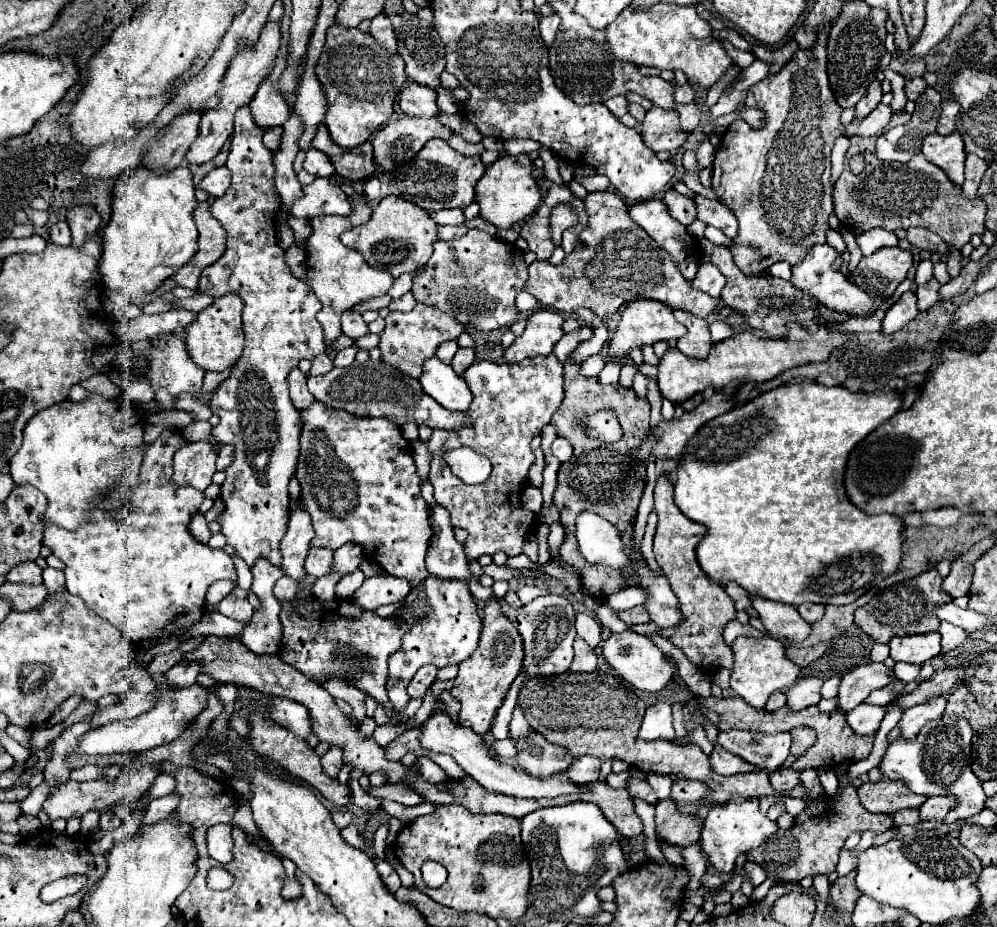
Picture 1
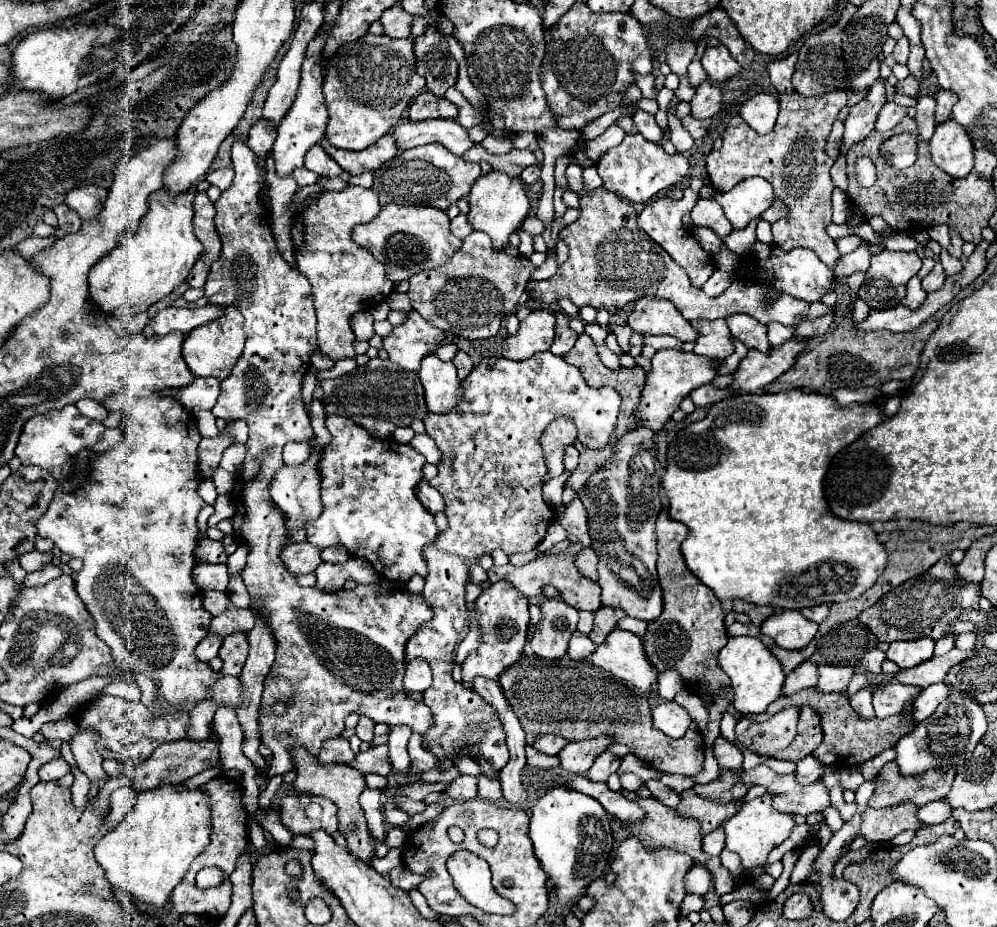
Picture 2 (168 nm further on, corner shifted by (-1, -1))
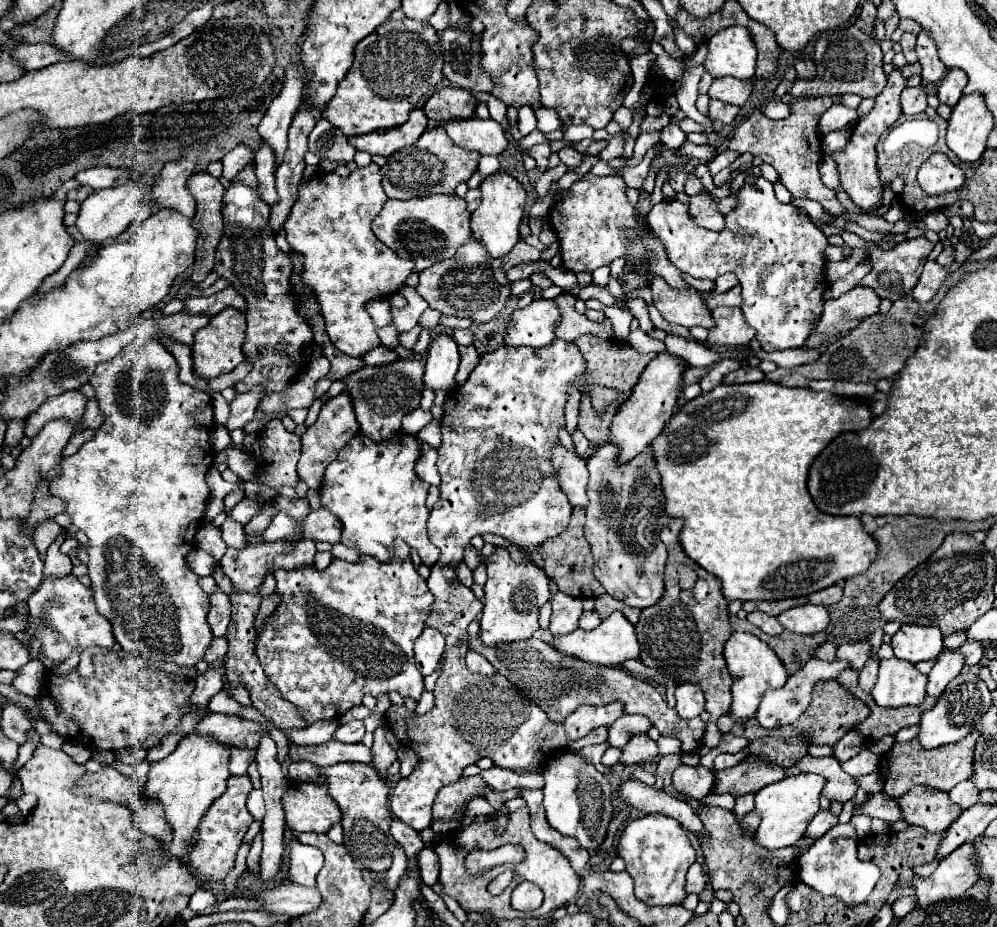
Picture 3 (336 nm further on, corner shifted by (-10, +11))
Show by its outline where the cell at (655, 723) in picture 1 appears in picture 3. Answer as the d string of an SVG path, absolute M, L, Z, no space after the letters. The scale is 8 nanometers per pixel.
M682 683L676 689L676 713L682 719L694 719L704 711L704 693L692 685L692 683Z

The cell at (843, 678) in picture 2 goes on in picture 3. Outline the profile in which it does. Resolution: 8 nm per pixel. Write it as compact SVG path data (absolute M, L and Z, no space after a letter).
M862 641L862 643L844 643L844 645L838 647L838 659L848 661L850 669L862 671L868 657L870 657L868 651L870 651L870 645L866 641Z

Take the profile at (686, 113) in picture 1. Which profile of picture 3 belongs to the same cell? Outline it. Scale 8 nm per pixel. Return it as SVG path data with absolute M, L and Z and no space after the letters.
M716 77L708 95L730 105L744 105L752 93L752 79L734 79L734 77Z

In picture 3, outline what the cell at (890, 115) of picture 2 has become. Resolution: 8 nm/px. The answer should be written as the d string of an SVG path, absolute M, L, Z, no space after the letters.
M912 87L904 89L900 95L900 105L904 115L918 115L926 109L926 93L924 87Z

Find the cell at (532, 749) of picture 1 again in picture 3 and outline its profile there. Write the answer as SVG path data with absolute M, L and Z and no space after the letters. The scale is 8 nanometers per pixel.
M622 715L612 725L608 725L608 745L610 747L622 747L630 737L646 733L650 729L650 721L642 715Z

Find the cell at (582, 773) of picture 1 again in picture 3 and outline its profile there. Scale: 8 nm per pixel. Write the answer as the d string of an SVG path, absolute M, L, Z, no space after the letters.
M634 735L624 747L622 747L622 757L620 765L634 765L634 763L644 763L648 757L654 757L658 753L656 741L652 741L648 735Z

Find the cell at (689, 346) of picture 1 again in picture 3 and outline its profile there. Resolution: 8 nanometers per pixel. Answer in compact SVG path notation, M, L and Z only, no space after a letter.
M716 307L712 309L712 317L716 325L708 329L710 345L732 345L742 347L754 339L754 329L750 329L744 321L744 313L740 307Z

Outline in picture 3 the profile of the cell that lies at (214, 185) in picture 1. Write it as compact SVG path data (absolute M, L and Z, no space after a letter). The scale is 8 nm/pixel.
M238 145L236 149L232 149L230 153L224 155L224 159L222 159L222 165L224 165L222 177L232 181L236 177L236 173L240 169L244 169L246 163L252 163L252 161L254 161L254 151L248 149L246 145Z

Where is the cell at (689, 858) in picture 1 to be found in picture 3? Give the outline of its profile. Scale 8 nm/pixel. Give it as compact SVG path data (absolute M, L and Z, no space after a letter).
M750 793L750 795L742 795L742 797L738 797L738 799L736 799L736 805L734 805L732 813L736 815L736 819L738 819L738 821L742 821L742 819L744 819L744 815L746 815L746 813L750 813L752 809L754 809L754 795Z

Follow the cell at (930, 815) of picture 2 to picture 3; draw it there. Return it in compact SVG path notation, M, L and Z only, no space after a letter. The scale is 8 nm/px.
M968 779L968 781L958 783L954 789L950 789L950 791L948 791L948 797L950 797L950 801L954 801L958 807L968 809L970 805L978 803L978 793L980 793L980 791L976 789L976 785Z

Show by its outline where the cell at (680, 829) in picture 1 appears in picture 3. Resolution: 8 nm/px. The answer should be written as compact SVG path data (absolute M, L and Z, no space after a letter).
M742 761L736 767L714 771L714 795L730 793L734 799L746 793L758 793L762 787L784 779L786 773L782 767L772 767L770 763L762 761Z

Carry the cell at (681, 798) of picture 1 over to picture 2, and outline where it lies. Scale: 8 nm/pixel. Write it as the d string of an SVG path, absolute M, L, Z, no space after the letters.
M743 769L737 771L723 771L721 779L715 779L707 785L695 785L695 793L713 801L737 801L747 795L751 785L741 785L741 773Z

